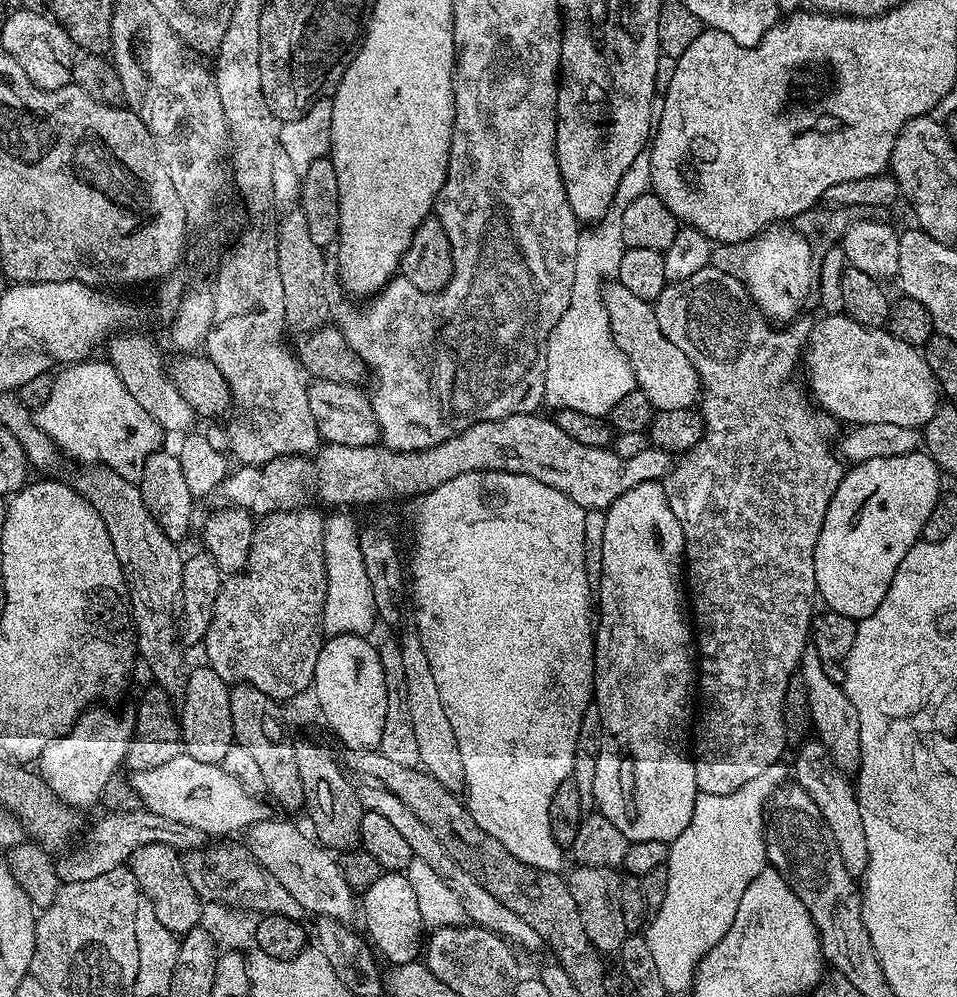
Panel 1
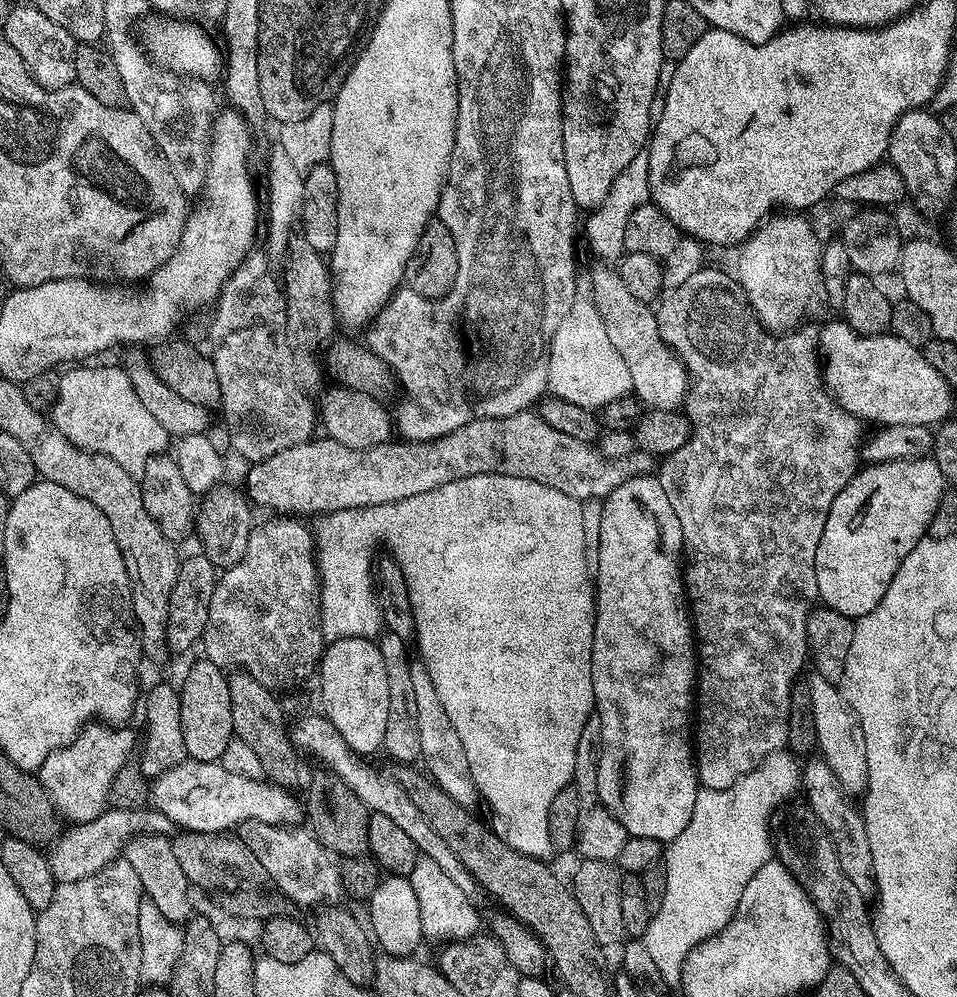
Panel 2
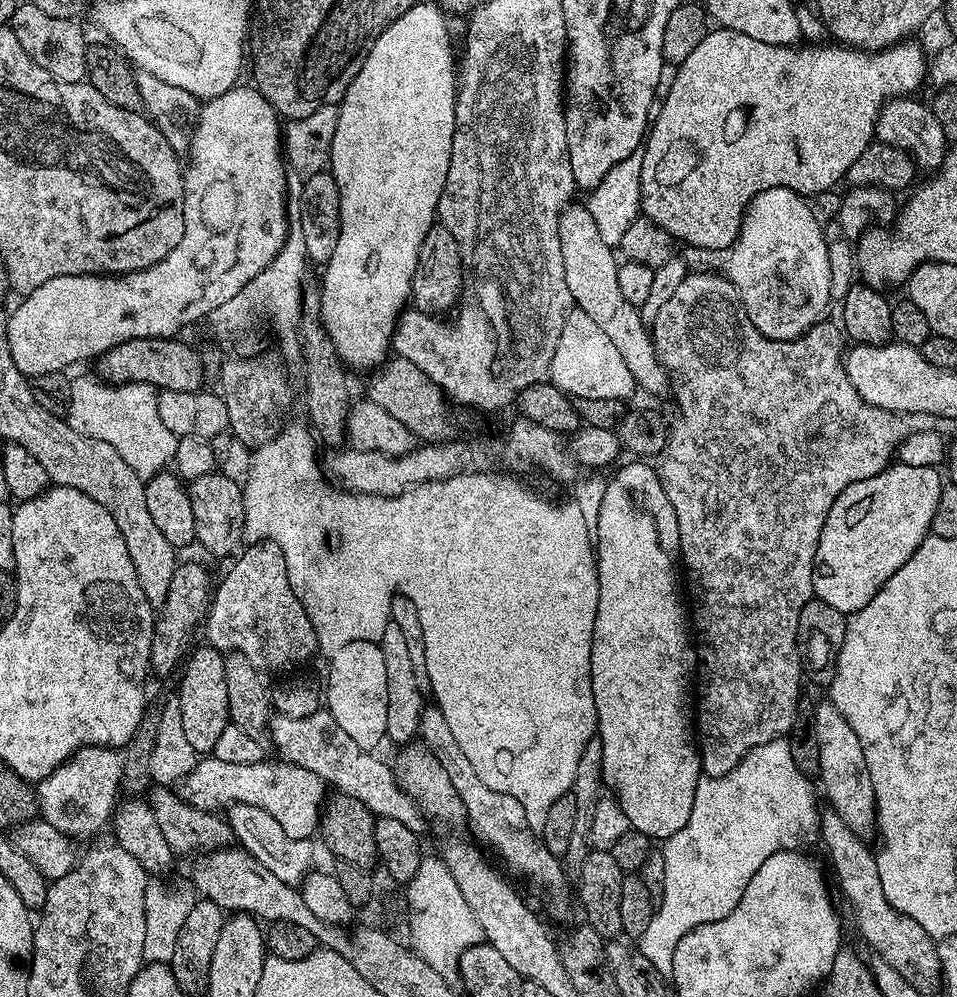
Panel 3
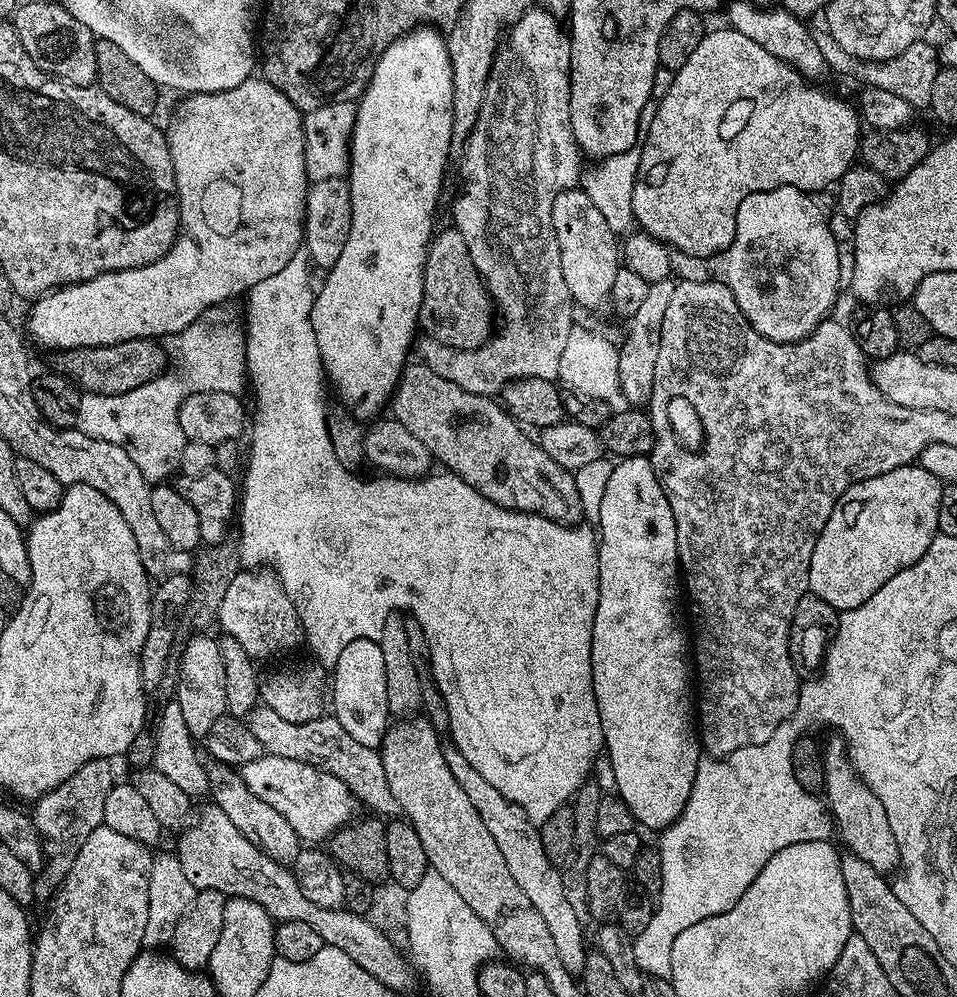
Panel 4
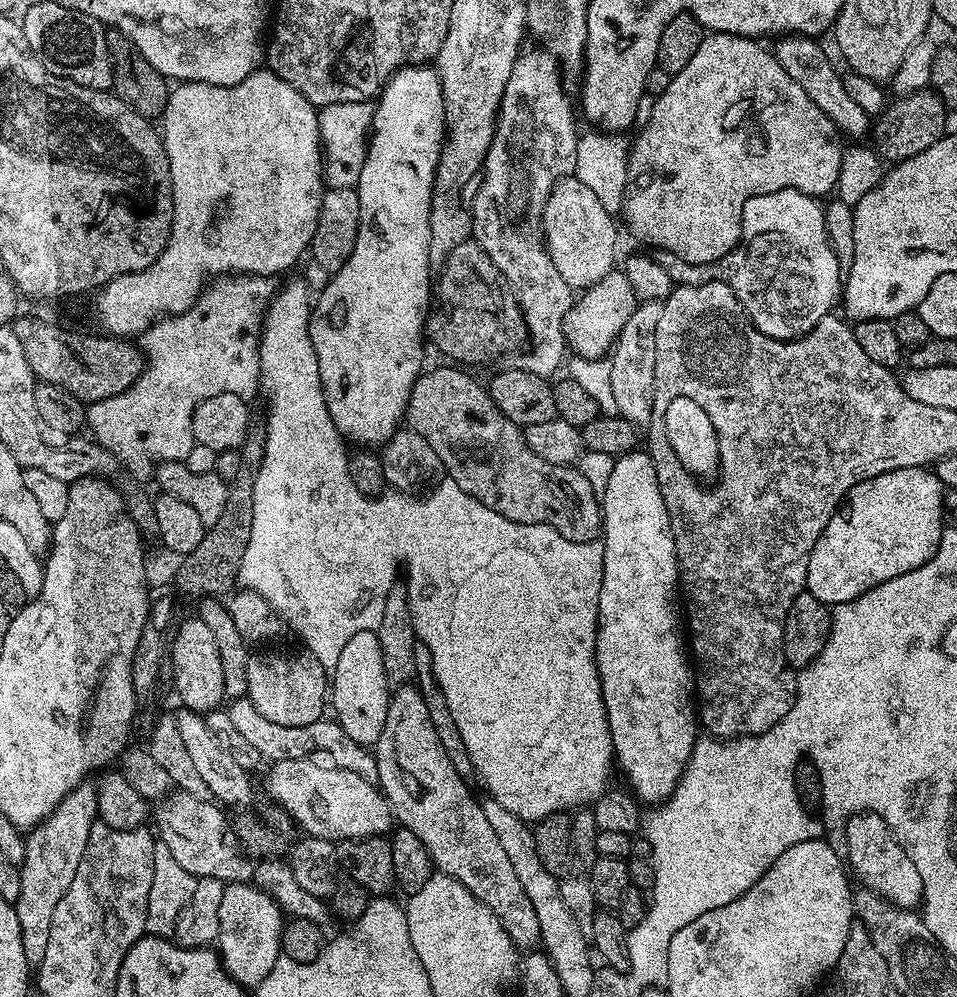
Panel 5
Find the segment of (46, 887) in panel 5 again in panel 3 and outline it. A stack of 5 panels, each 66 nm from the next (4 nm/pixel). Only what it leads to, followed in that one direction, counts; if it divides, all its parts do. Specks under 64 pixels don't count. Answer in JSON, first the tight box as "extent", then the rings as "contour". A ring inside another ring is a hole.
{"extent":[38,748,124,838],"contour":[[[79,748],[78,751],[72,755],[66,762],[62,762],[56,769],[45,778],[45,780],[39,781],[38,784],[38,812],[43,820],[50,822],[50,826],[54,826],[61,834],[69,838],[77,838],[76,836],[92,836],[99,828],[107,829],[112,819],[113,812],[116,811],[116,805],[118,803],[118,795],[116,791],[120,788],[120,779],[124,776],[124,755],[123,751],[115,748]]]}

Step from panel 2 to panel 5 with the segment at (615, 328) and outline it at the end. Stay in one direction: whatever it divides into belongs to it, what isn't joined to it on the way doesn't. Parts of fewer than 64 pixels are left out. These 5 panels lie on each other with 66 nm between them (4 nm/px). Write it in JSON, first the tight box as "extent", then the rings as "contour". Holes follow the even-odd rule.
{"extent":[542,178,616,290],"contour":[[[565,178],[553,186],[552,193],[546,198],[546,206],[542,223],[544,225],[544,242],[550,254],[550,262],[554,262],[558,274],[562,274],[562,279],[574,290],[592,288],[606,274],[614,270],[612,264],[616,260],[616,224],[613,213],[598,202],[598,197],[592,193],[587,186],[582,186],[582,182],[575,178]]]}

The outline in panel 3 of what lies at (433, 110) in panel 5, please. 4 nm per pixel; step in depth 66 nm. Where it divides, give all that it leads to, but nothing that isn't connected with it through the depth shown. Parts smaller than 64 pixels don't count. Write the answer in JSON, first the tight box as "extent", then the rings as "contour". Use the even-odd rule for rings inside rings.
{"extent":[320,2,458,370],"contour":[[[417,2],[413,8],[406,10],[406,14],[397,18],[374,41],[362,70],[358,70],[354,82],[350,82],[344,99],[338,105],[338,126],[334,132],[334,142],[332,143],[330,171],[340,187],[340,233],[338,234],[338,246],[334,246],[334,254],[330,254],[328,263],[322,268],[324,284],[322,283],[320,288],[321,322],[330,342],[334,344],[334,350],[340,356],[341,363],[349,369],[375,370],[389,359],[392,335],[396,333],[396,323],[400,321],[400,314],[405,311],[412,295],[412,279],[414,270],[418,266],[418,250],[422,246],[422,238],[426,238],[432,225],[437,223],[436,212],[441,211],[440,199],[442,190],[446,186],[446,170],[450,170],[450,150],[456,129],[456,86],[458,83],[458,64],[456,60],[452,61],[452,40],[448,37],[448,24],[444,19],[446,19],[445,13],[436,2],[432,2],[432,4]]]}

